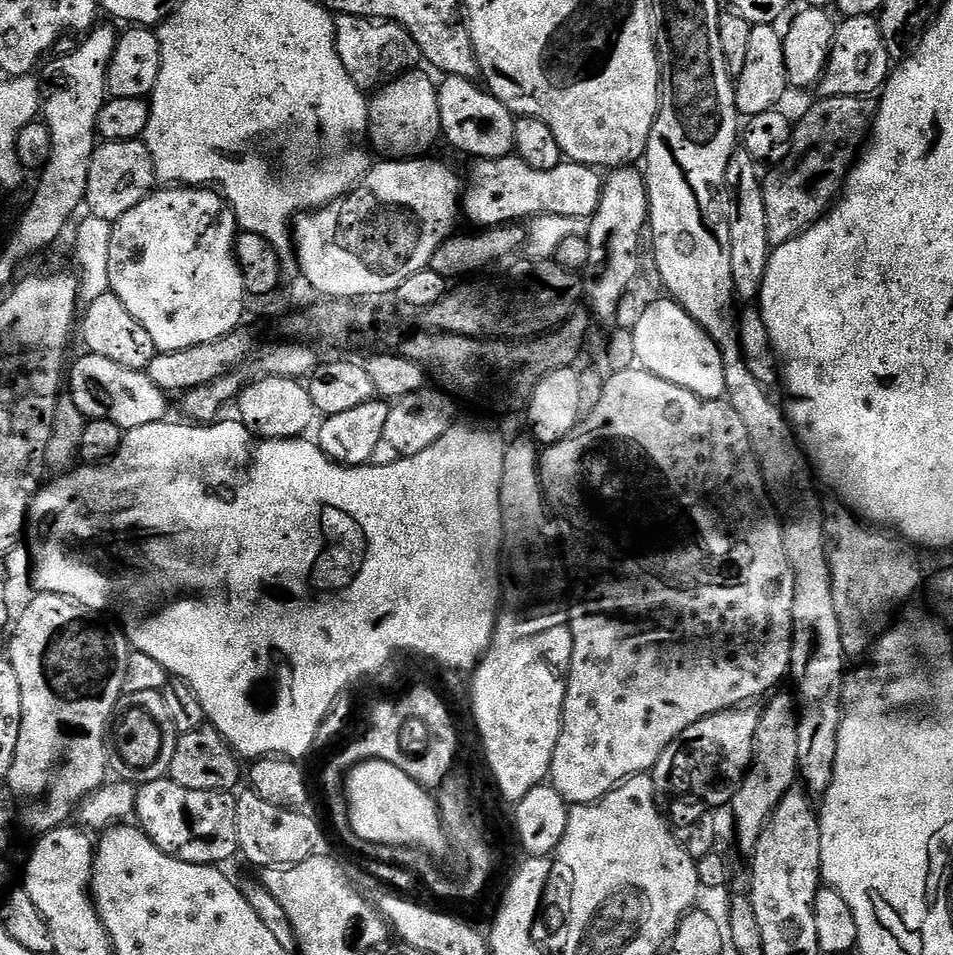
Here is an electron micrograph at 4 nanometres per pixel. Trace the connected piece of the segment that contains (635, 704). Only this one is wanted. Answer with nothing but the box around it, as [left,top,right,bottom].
[540,366,794,806]

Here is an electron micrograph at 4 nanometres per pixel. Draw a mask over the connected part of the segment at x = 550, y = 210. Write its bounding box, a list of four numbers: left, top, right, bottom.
[462,154,604,230]

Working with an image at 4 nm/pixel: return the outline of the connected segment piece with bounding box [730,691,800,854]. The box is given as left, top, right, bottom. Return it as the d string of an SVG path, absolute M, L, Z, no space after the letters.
M779 692L769 695L766 700L768 705L763 705L758 722L754 763L730 805L732 816L736 819L736 844L744 854L755 850L758 838L762 838L762 830L766 830L778 802L786 798L788 791L798 784L798 700L793 693L791 696L788 692Z

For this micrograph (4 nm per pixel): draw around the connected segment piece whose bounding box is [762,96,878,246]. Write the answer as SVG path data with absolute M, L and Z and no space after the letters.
M826 96L792 129L792 153L763 177L768 243L790 242L805 232L828 211L834 198L844 191L844 181L852 171L870 136L876 118L877 101L863 96Z

